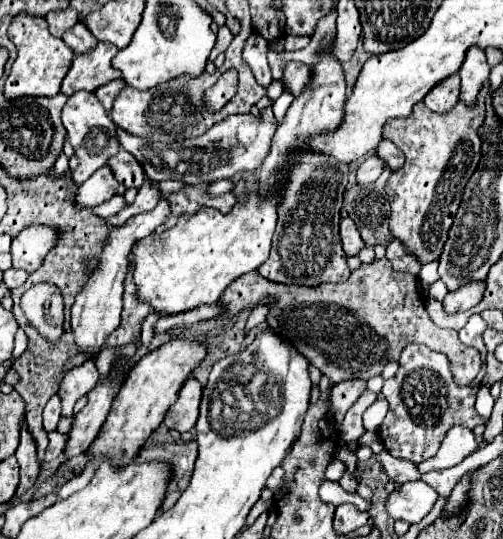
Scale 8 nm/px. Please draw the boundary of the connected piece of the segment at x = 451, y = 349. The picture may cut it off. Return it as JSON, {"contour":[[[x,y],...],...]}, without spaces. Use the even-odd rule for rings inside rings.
{"contour":[[[376,258],[370,264],[362,264],[358,270],[350,274],[350,278],[342,284],[320,284],[320,286],[298,286],[298,284],[280,284],[270,282],[264,276],[258,276],[258,272],[248,272],[246,276],[240,276],[234,280],[222,294],[222,302],[228,306],[230,314],[238,314],[244,308],[250,308],[252,304],[270,304],[268,314],[268,326],[280,334],[282,338],[290,340],[308,360],[312,366],[316,366],[322,374],[328,376],[332,384],[344,382],[344,380],[370,380],[372,376],[382,374],[384,366],[388,362],[398,362],[400,352],[408,344],[424,344],[430,350],[442,352],[452,362],[452,374],[460,386],[466,386],[477,376],[482,361],[480,352],[476,348],[464,346],[458,338],[456,330],[442,330],[438,328],[432,318],[428,316],[426,302],[416,290],[418,276],[408,272],[394,272],[388,258]]]}

